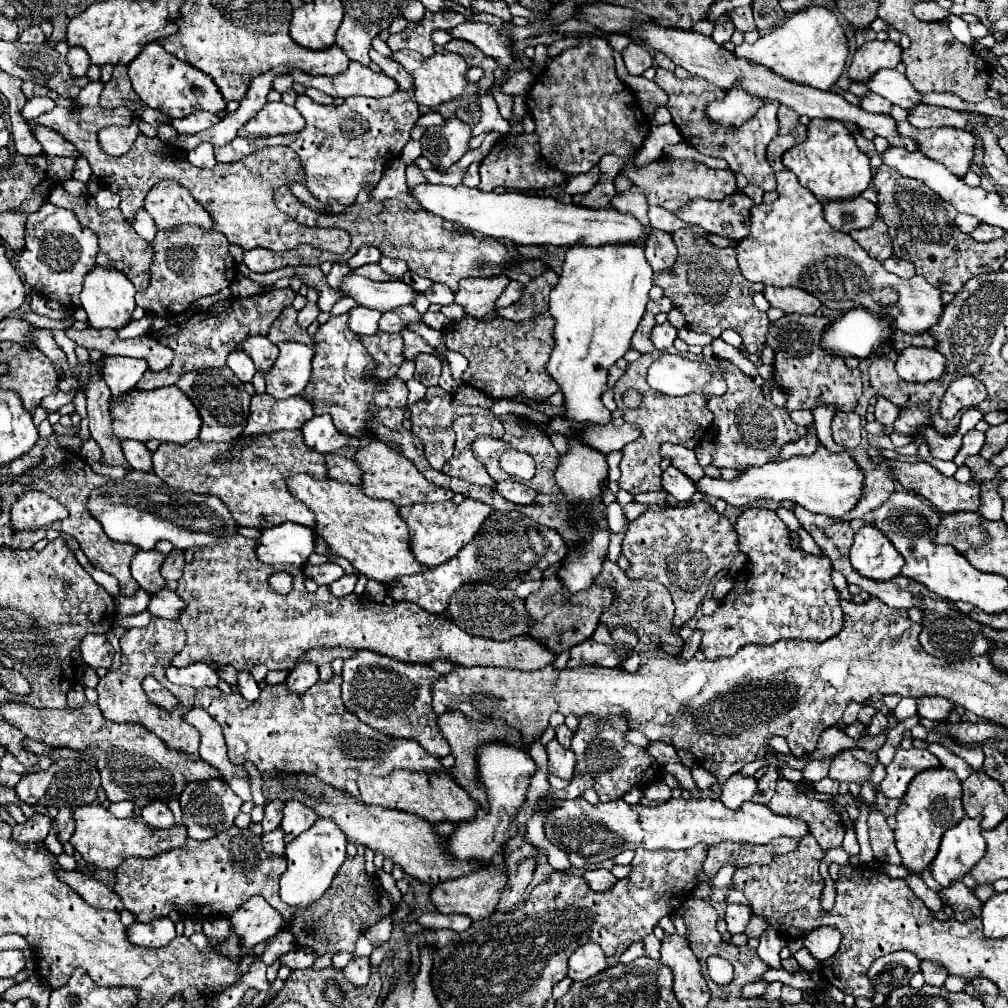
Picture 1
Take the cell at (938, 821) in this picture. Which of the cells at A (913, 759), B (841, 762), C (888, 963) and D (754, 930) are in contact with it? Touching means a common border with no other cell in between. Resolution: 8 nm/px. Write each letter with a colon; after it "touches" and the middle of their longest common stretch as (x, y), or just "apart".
A: touches (915, 775)
B: apart
C: apart
D: apart

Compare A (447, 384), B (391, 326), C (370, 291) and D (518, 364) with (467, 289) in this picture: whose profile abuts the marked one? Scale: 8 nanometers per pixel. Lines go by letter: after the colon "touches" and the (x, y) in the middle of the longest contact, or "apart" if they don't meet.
A: apart
B: apart
C: apart
D: touches (478, 317)

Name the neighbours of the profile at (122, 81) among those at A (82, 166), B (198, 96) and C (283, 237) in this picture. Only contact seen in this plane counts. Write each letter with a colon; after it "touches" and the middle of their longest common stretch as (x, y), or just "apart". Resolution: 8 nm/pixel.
A: apart
B: touches (131, 86)
C: touches (111, 107)

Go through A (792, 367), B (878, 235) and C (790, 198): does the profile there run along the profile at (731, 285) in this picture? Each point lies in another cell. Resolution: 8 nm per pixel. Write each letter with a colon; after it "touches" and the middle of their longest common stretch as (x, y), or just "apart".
A: touches (766, 332)
B: apart
C: touches (741, 270)

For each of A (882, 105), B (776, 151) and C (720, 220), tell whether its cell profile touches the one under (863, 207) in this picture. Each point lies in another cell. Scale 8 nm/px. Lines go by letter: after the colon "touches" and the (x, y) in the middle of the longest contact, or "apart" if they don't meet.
A: apart
B: apart
C: apart

